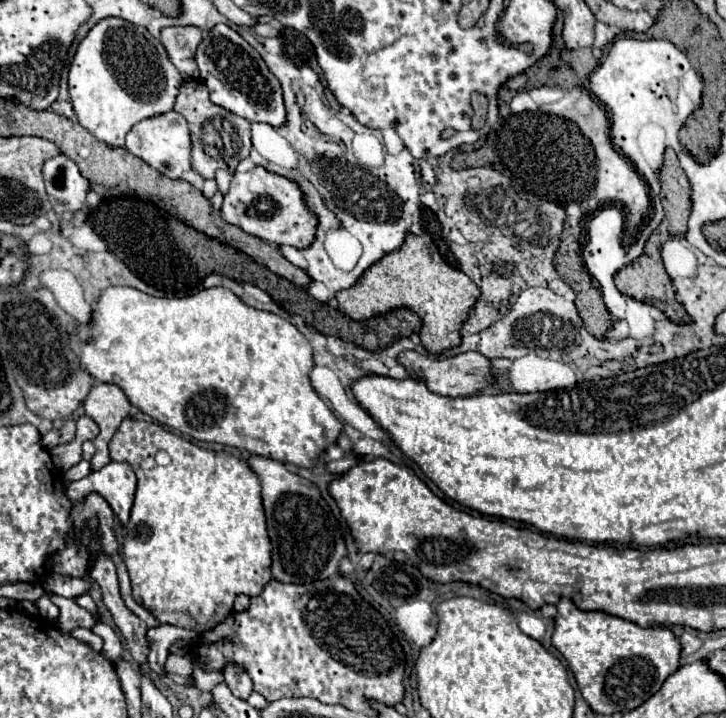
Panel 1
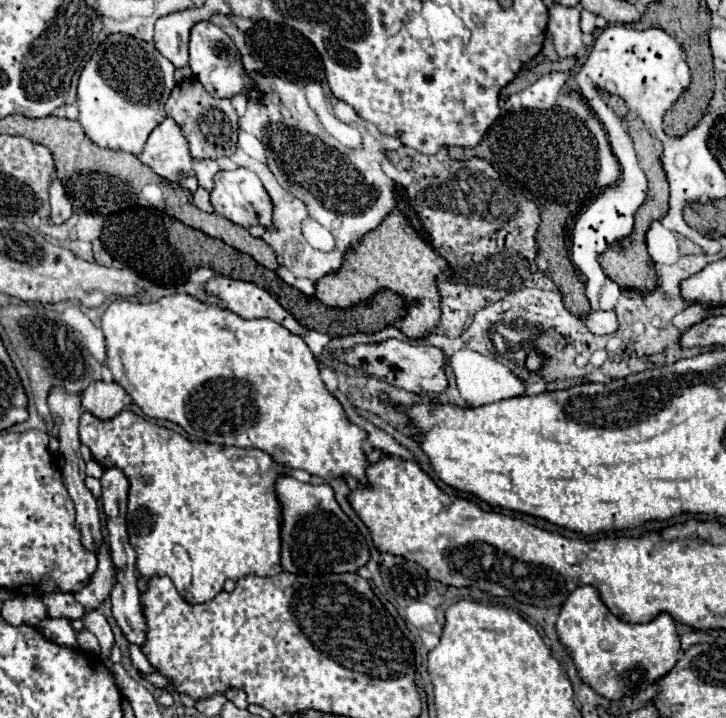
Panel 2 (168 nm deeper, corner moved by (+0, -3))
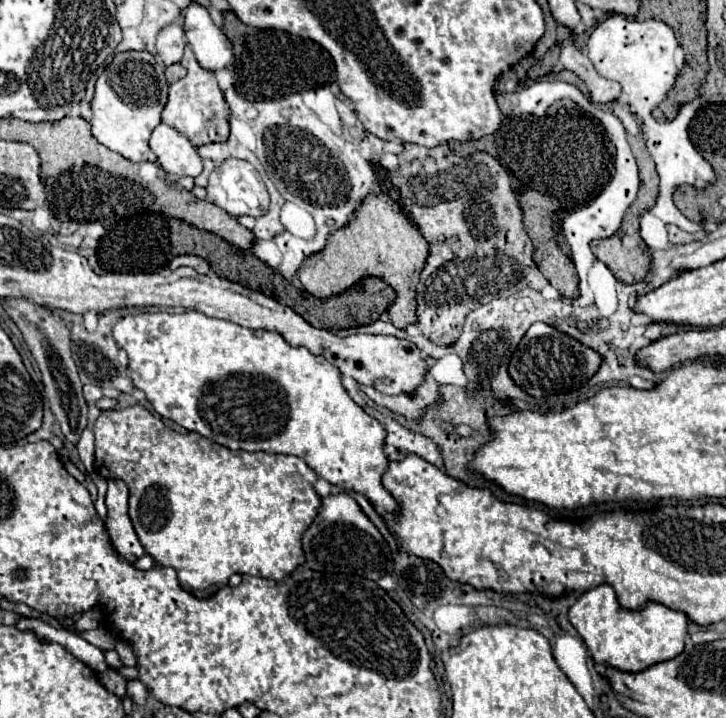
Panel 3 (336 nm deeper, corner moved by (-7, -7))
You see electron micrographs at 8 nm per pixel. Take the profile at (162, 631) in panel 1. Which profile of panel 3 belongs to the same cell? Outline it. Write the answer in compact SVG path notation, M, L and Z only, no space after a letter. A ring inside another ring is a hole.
M108 480L106 508L108 508L106 516L108 534L118 554L130 562L144 556L144 548L128 516L128 486L122 480Z

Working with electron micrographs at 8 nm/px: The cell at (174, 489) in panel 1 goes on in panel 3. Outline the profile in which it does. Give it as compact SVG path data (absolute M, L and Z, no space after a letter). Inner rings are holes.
M130 406L124 410L104 410L96 424L94 424L94 434L96 434L96 460L94 468L96 472L110 480L110 478L120 478L126 482L130 490L130 518L134 524L134 530L148 554L154 556L158 566L172 566L176 572L180 572L180 586L194 596L206 596L210 598L216 590L228 584L228 578L232 574L250 574L250 576L260 576L268 580L282 580L288 576L296 566L304 562L304 550L302 550L302 536L306 528L314 522L318 512L322 510L322 502L314 490L314 482L318 480L316 472L308 468L308 464L298 458L298 456L286 456L286 454L266 454L266 452L244 452L244 450L228 450L226 446L220 446L196 432L174 432L168 428L160 418L156 418L152 412L148 412L144 406Z

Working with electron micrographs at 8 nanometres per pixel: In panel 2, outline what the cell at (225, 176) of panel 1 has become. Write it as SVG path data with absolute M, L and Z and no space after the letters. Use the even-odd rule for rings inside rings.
M197 160L197 162L193 162L193 168L197 174L199 186L211 192L215 188L215 174L221 172L219 164L215 160Z

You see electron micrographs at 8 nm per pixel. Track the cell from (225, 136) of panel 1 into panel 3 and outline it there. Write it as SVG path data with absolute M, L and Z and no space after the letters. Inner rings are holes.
M190 46L184 50L184 58L180 64L188 70L188 74L170 84L168 88L168 102L162 110L162 122L176 128L180 134L184 134L194 146L208 144L208 142L224 142L228 140L230 126L228 126L228 104L224 100L222 90L216 84L216 78L210 70L202 68L192 52Z

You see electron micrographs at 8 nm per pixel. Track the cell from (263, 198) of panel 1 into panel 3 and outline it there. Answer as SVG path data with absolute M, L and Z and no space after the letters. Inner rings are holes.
M226 158L220 166L216 166L210 174L208 186L206 186L206 194L210 202L214 202L216 206L224 208L230 216L262 216L268 210L268 192L266 186L262 182L262 176L258 174L258 170L246 162L246 160L238 160L238 158Z

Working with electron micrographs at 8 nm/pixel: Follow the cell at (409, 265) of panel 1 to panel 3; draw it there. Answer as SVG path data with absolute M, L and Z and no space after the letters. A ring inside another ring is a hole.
M368 194L364 198L364 202L354 210L354 218L350 218L346 226L334 230L328 236L328 244L320 252L310 254L302 262L302 266L298 270L298 278L304 286L304 290L308 290L312 296L326 298L330 294L338 294L338 292L348 290L354 282L358 282L366 276L380 276L396 292L396 300L390 304L390 310L388 310L390 320L396 328L404 328L406 324L414 324L414 320L416 320L416 316L414 316L414 288L418 284L418 276L422 272L422 264L426 262L426 256L428 256L428 242L418 232L418 228L406 218L402 208L386 194Z

